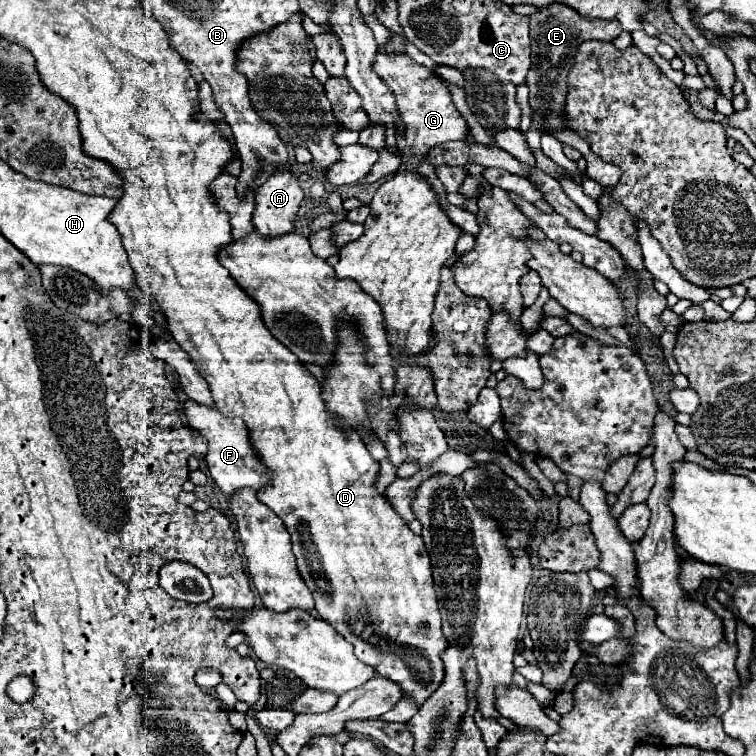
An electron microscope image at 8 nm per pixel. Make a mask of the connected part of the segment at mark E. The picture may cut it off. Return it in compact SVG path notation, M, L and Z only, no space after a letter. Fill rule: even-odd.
M555 3L555 7L543 7L531 15L531 71L527 75L529 87L529 105L543 119L547 131L563 131L567 129L565 117L565 97L567 97L567 75L575 63L575 55L579 51L579 43L589 39L613 41L623 29L615 21L605 19L583 19L571 7L563 7Z

